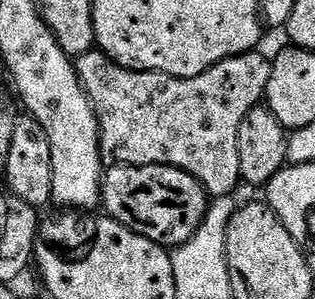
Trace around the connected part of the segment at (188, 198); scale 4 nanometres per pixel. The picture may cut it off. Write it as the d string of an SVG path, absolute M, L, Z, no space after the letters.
M114 164L102 179L101 205L105 213L132 232L167 248L182 246L200 228L208 195L188 172L171 166L123 166Z

